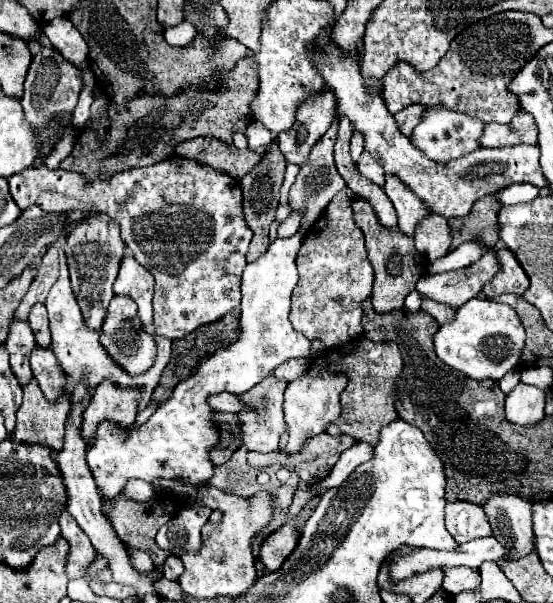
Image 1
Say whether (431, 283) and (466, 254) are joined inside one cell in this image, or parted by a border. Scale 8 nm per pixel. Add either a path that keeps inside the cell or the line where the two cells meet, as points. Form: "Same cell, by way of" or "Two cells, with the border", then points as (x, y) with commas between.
Two cells, with the border (427, 273), (443, 274), (472, 267), (472, 264), (478, 262), (483, 256), (483, 250)

